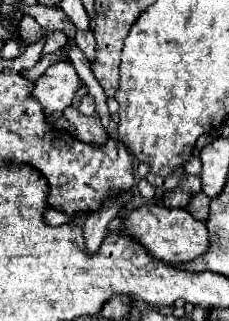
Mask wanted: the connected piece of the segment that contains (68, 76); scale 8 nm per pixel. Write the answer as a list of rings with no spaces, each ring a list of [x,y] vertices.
[[[70,62],[52,64],[34,84],[32,98],[40,102],[44,114],[62,112],[72,104],[72,96],[80,88],[80,78]]]

